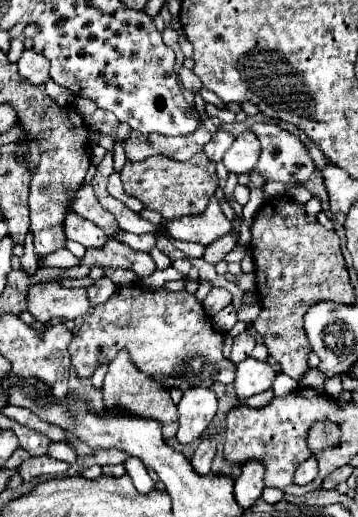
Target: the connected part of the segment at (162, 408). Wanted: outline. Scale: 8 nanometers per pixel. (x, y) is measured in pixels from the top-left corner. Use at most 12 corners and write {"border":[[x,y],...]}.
{"border":[[131,362],[109,364],[103,404],[159,420],[163,438],[177,432],[169,390]]}

